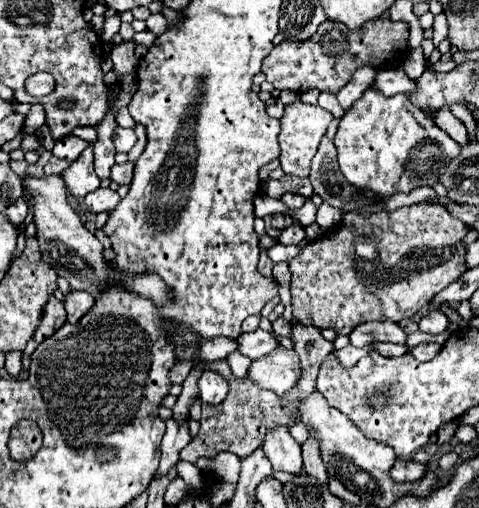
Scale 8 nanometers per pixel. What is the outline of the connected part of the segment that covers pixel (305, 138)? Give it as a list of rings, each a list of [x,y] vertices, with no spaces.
[[[301,100],[287,104],[285,114],[281,116],[281,134],[279,134],[279,144],[281,144],[281,168],[285,174],[293,176],[309,176],[311,172],[311,160],[319,148],[321,138],[327,132],[329,122],[333,120],[333,114],[327,112],[325,108],[319,108],[319,104],[305,104]]]

